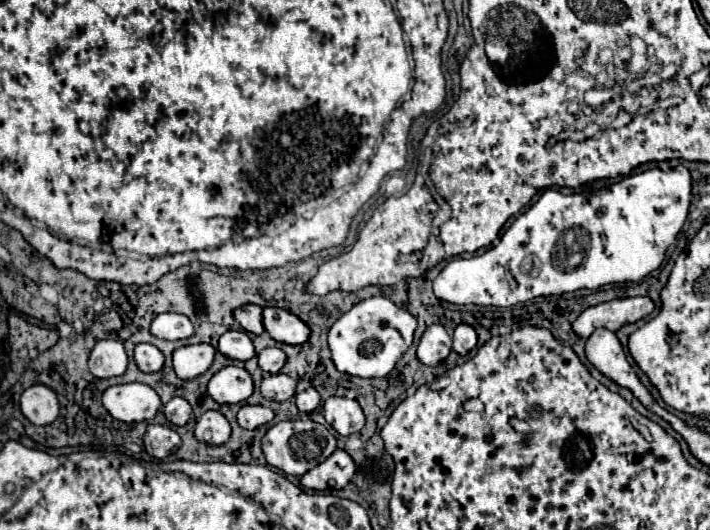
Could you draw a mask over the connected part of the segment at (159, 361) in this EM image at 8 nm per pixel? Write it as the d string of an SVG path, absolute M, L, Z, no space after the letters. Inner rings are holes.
M141 343L135 347L135 363L143 373L153 373L163 367L163 353L149 343Z

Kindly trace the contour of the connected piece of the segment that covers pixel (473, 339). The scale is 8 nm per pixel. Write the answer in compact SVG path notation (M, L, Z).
M457 325L453 331L453 351L459 355L467 355L477 345L477 333L471 325Z

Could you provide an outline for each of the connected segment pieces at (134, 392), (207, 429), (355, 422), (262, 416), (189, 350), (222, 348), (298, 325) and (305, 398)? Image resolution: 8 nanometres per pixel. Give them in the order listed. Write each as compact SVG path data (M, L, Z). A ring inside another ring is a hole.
M145 383L113 385L103 393L105 409L119 421L151 421L161 407L159 395Z
M207 411L197 421L195 437L207 445L223 445L231 437L231 425L219 411Z
M329 397L323 403L323 415L339 435L353 435L365 425L365 415L359 403L347 397Z
M243 405L237 413L237 423L243 429L257 429L273 419L273 411L263 405Z
M207 343L185 345L173 353L173 369L181 379L193 379L205 373L213 363L215 349Z
M225 331L219 337L219 353L223 353L229 359L237 359L237 361L247 361L255 355L255 347L253 341L249 339L249 335L245 331Z
M279 307L263 309L263 325L275 341L289 345L305 343L311 333L307 323L303 323L297 315L289 313L287 309L279 309Z
M313 387L305 389L305 391L299 393L295 399L297 399L297 407L299 407L301 413L311 413L311 411L315 411L315 409L319 407L319 403L321 403L321 395L319 395Z

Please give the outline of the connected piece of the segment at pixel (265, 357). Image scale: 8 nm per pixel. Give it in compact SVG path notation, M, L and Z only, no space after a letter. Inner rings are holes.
M271 347L271 349L263 349L263 351L257 355L257 359L259 359L259 367L261 367L263 371L275 375L275 373L279 373L281 367L285 365L287 355L285 355L279 347Z

